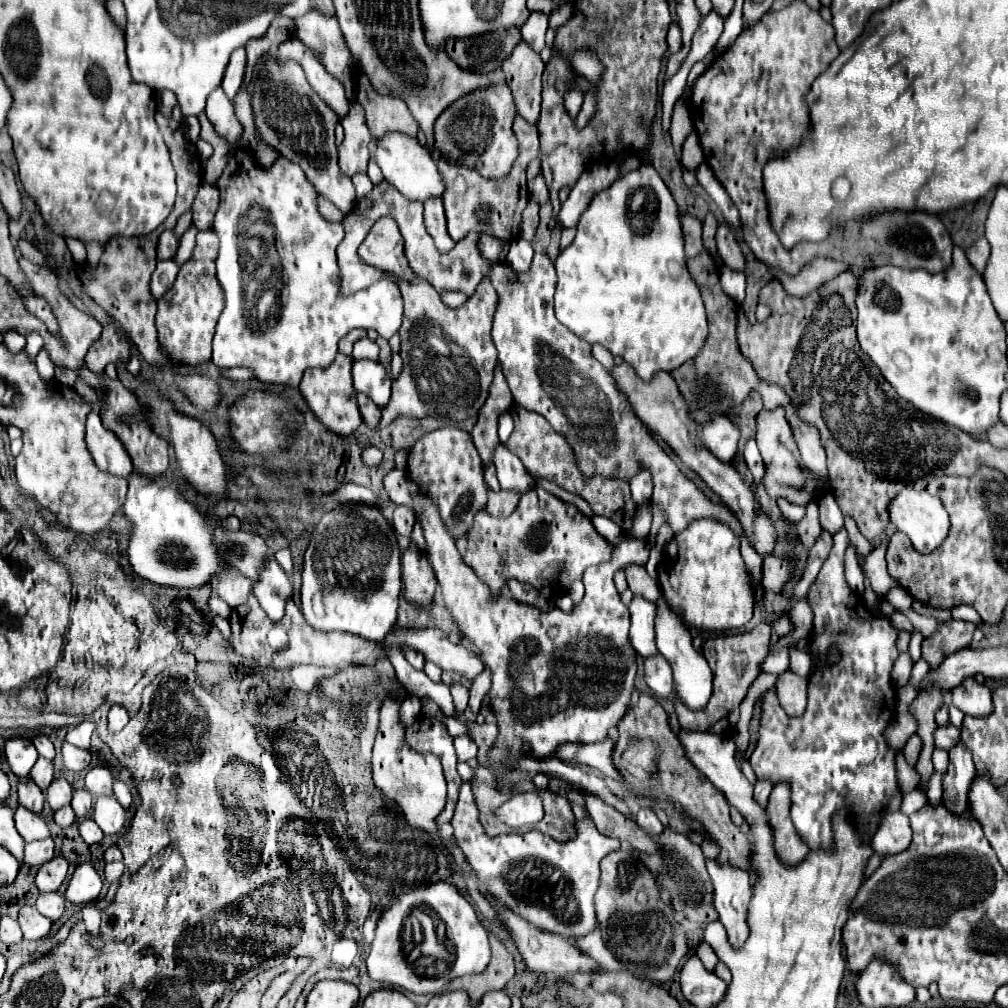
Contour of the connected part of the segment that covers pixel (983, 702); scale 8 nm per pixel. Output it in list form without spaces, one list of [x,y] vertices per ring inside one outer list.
[[[966,678],[954,692],[952,702],[970,716],[986,716],[992,712],[992,690],[978,684],[974,678]]]

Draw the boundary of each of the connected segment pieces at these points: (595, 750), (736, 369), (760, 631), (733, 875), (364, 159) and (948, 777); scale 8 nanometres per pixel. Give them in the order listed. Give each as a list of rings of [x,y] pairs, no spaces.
[[[612,738],[594,744],[560,744],[556,748],[558,750],[556,758],[560,758],[562,762],[586,764],[590,768],[596,768],[608,778],[620,780],[620,774],[616,774],[616,768],[612,766],[612,746],[614,746]]]
[[[702,252],[700,256],[688,260],[688,270],[702,292],[706,312],[708,312],[710,336],[708,336],[708,342],[704,344],[704,350],[700,352],[700,358],[686,362],[684,366],[680,366],[680,370],[674,370],[672,376],[678,384],[678,390],[684,394],[684,400],[688,402],[690,414],[696,418],[696,422],[704,422],[704,420],[710,420],[712,416],[726,414],[730,406],[740,406],[752,390],[764,396],[772,392],[772,386],[762,382],[752,362],[748,362],[748,358],[740,354],[738,340],[736,340],[738,304],[732,302],[728,294],[724,294],[720,280],[718,280],[718,266],[712,260],[712,256],[708,252]]]
[[[762,622],[752,632],[736,634],[736,636],[716,636],[716,638],[708,638],[704,642],[702,654],[714,674],[714,692],[712,692],[710,702],[704,706],[704,710],[690,710],[688,706],[684,706],[684,702],[674,692],[674,710],[678,714],[678,722],[684,732],[710,732],[710,734],[718,734],[722,738],[734,736],[736,724],[738,724],[738,706],[746,698],[750,684],[760,674],[758,664],[768,654],[770,632],[772,632],[770,624]]]
[[[706,860],[706,868],[708,874],[712,878],[714,884],[714,908],[720,916],[720,922],[724,924],[728,938],[734,946],[740,946],[740,942],[744,942],[748,938],[748,924],[744,922],[744,914],[752,896],[752,880],[750,874],[742,868],[732,866],[730,862],[718,862],[718,860]]]
[[[352,102],[350,114],[342,120],[342,126],[344,126],[344,142],[338,146],[338,166],[342,174],[354,176],[356,172],[366,172],[370,160],[368,144],[372,136],[366,126],[364,108],[358,102]]]
[[[962,740],[956,746],[952,746],[948,754],[950,754],[950,764],[942,782],[944,804],[954,814],[960,814],[968,808],[968,790],[976,776],[976,768],[972,762],[972,752],[964,746]]]

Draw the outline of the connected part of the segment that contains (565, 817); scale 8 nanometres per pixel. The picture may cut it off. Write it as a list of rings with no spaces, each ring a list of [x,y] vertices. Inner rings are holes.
[[[550,790],[542,792],[542,800],[544,800],[546,816],[542,818],[540,824],[536,824],[536,828],[544,834],[550,834],[558,842],[568,842],[574,836],[572,832],[576,824],[570,802],[566,796],[554,794]]]

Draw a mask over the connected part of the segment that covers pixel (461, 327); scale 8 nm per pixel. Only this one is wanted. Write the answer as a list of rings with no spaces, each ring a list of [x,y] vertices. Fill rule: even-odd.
[[[380,218],[366,240],[360,246],[360,256],[366,264],[382,268],[400,280],[400,292],[404,298],[404,320],[398,330],[402,348],[400,356],[404,360],[404,370],[400,378],[392,382],[390,406],[382,410],[382,422],[377,430],[382,430],[396,416],[424,418],[432,414],[432,406],[446,406],[446,392],[460,392],[464,404],[474,404],[474,412],[482,408],[488,398],[488,390],[494,378],[494,368],[498,364],[496,348],[490,338],[492,318],[498,304],[498,294],[490,280],[480,282],[478,292],[464,302],[460,308],[448,308],[440,300],[438,292],[420,276],[412,272],[404,254],[404,241],[394,218]]]

